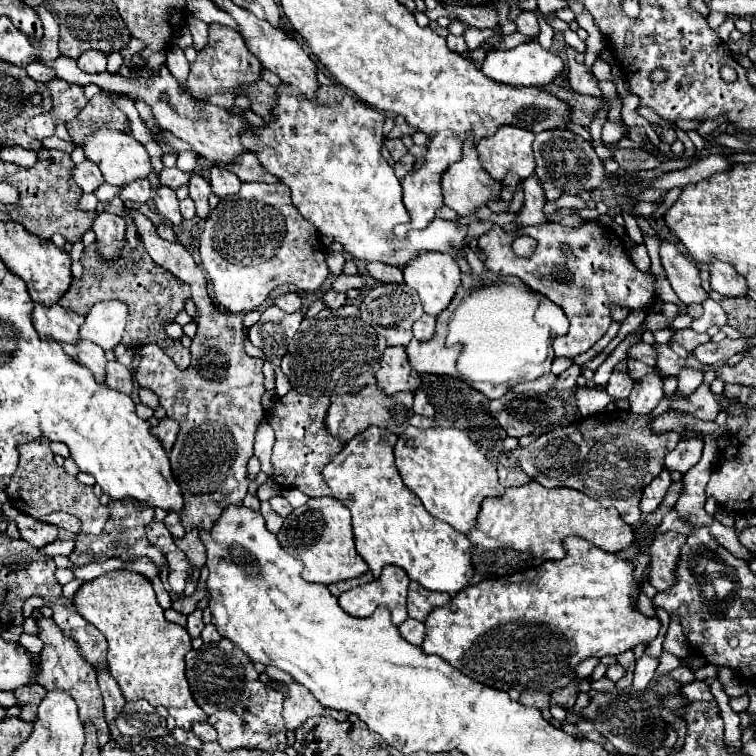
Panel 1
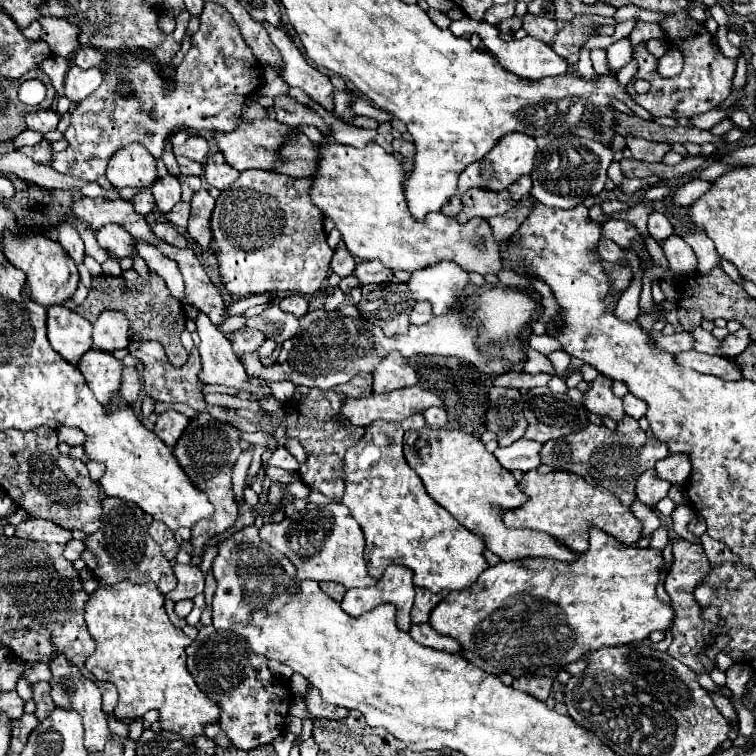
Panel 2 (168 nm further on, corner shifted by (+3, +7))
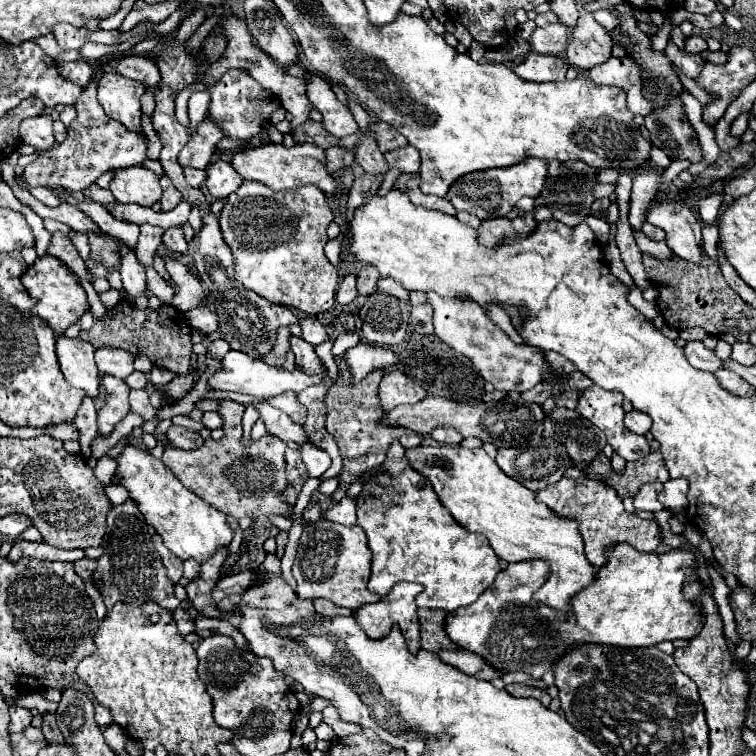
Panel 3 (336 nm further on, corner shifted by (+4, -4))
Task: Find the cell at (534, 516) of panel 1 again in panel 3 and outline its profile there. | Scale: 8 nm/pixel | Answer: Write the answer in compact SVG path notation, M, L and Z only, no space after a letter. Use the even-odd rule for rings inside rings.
M563 478L553 486L547 486L545 490L537 492L537 502L547 504L551 510L559 512L559 516L571 516L579 522L581 536L585 540L585 552L587 560L601 568L607 562L607 548L613 544L627 542L639 552L655 552L655 548L661 542L659 526L655 520L643 520L639 516L627 514L621 502L621 496L617 496L615 488L607 488L603 482L595 482L591 478Z

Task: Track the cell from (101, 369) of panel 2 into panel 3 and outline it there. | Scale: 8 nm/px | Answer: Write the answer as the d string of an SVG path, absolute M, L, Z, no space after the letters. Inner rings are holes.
M103 376L103 386L107 404L99 410L97 424L99 434L109 436L117 422L121 422L129 414L129 386L115 376Z

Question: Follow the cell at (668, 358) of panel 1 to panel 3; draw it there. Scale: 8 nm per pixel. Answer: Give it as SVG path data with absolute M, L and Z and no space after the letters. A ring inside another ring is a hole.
M721 370L721 372L715 372L715 374L717 374L717 378L719 378L721 386L723 386L723 388L727 388L729 392L739 394L739 396L751 396L751 394L755 394L755 388L753 388L747 380L743 380L741 376L737 376L735 372Z

